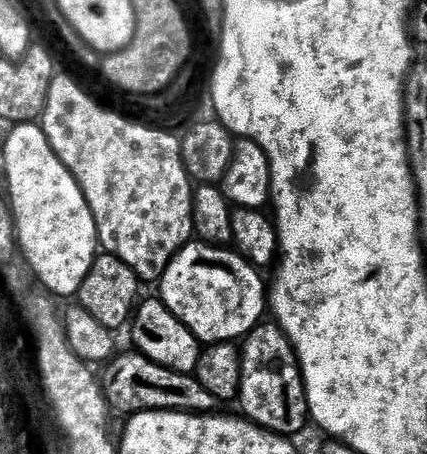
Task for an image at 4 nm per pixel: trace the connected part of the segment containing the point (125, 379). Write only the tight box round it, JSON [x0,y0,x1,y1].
[104,352,219,415]

